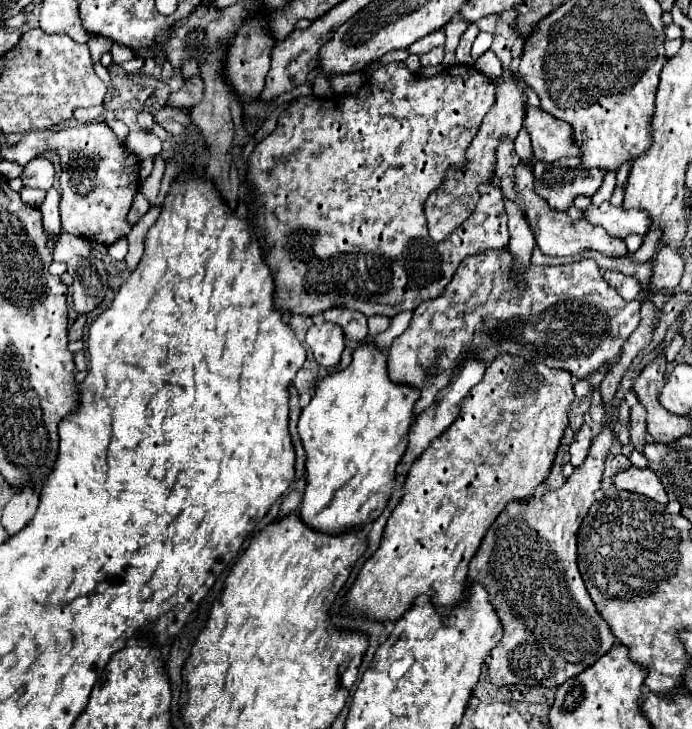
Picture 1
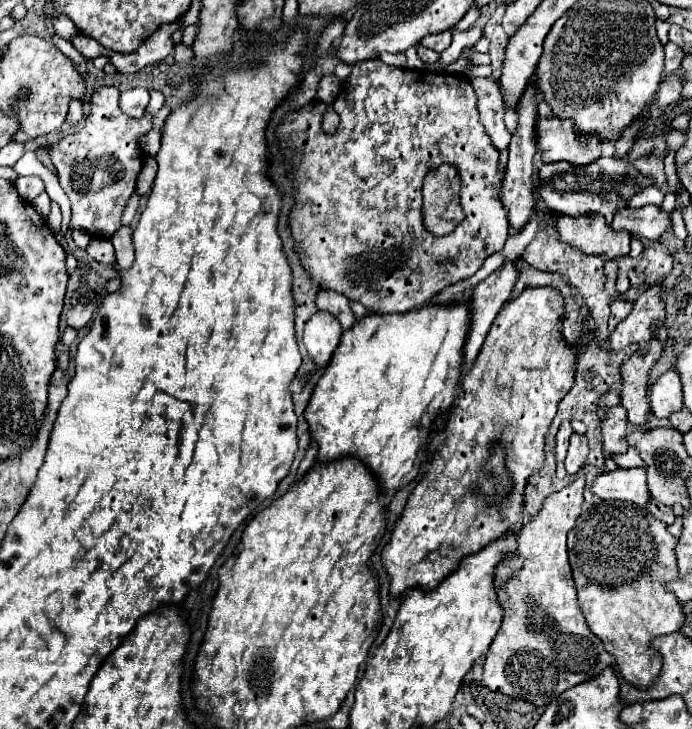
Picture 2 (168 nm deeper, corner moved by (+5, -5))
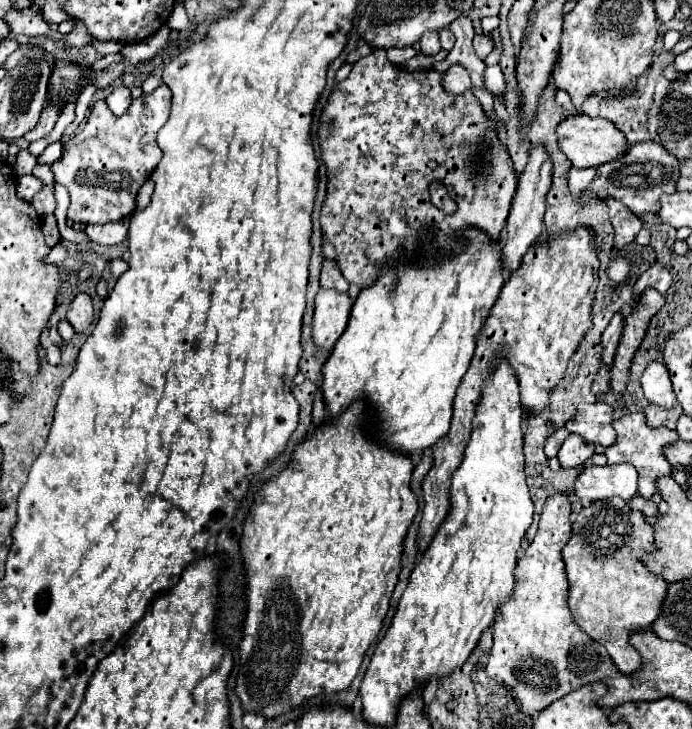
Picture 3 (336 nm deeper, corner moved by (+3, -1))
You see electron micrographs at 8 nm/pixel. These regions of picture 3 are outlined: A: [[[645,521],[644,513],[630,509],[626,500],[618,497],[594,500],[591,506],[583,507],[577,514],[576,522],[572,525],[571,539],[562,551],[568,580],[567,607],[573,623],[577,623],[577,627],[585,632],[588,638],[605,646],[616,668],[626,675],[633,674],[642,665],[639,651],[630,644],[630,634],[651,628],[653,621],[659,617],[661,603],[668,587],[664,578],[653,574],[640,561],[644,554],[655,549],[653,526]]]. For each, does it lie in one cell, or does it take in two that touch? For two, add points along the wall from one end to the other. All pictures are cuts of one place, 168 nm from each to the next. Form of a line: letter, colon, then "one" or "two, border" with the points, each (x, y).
A: one

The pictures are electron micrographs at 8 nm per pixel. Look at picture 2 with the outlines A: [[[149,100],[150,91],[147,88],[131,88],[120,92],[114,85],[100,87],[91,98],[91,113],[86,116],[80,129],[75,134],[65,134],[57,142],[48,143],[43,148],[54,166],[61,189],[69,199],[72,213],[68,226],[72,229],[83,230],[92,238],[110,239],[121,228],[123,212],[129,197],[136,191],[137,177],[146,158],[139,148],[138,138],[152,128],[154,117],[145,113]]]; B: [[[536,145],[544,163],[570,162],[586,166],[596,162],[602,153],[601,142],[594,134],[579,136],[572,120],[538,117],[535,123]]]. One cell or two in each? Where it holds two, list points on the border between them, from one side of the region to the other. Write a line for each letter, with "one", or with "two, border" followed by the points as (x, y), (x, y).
A: two, border (120, 92), (118, 106), (122, 111), (131, 117), (140, 117), (144, 112)
B: one

